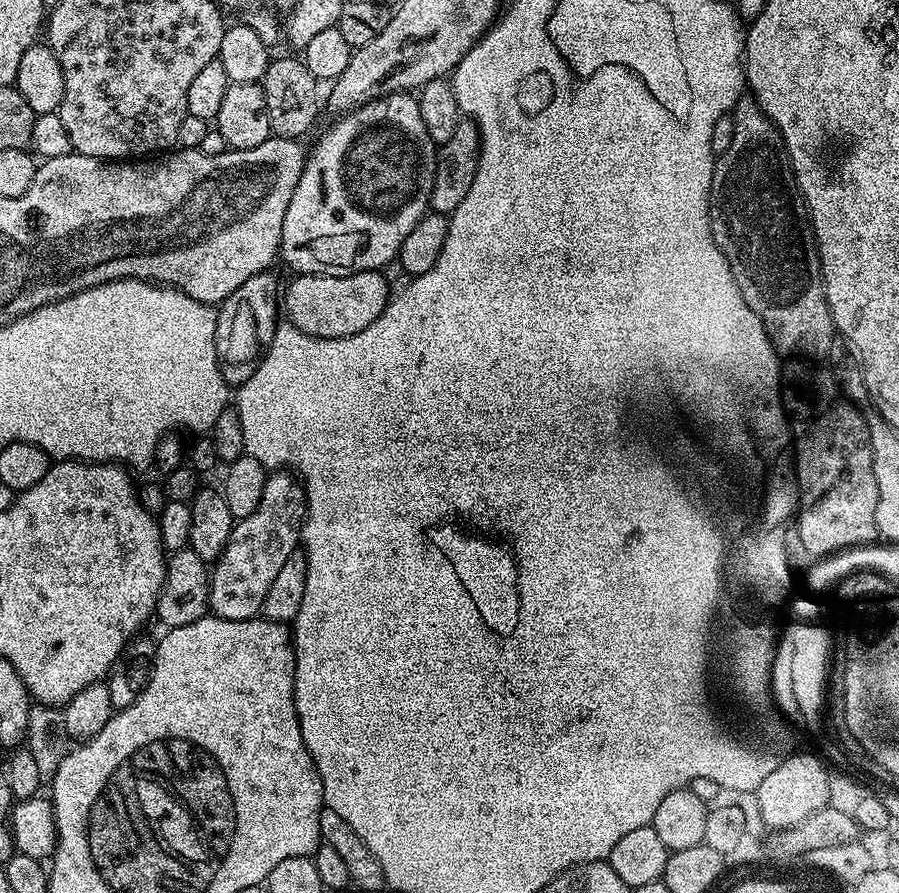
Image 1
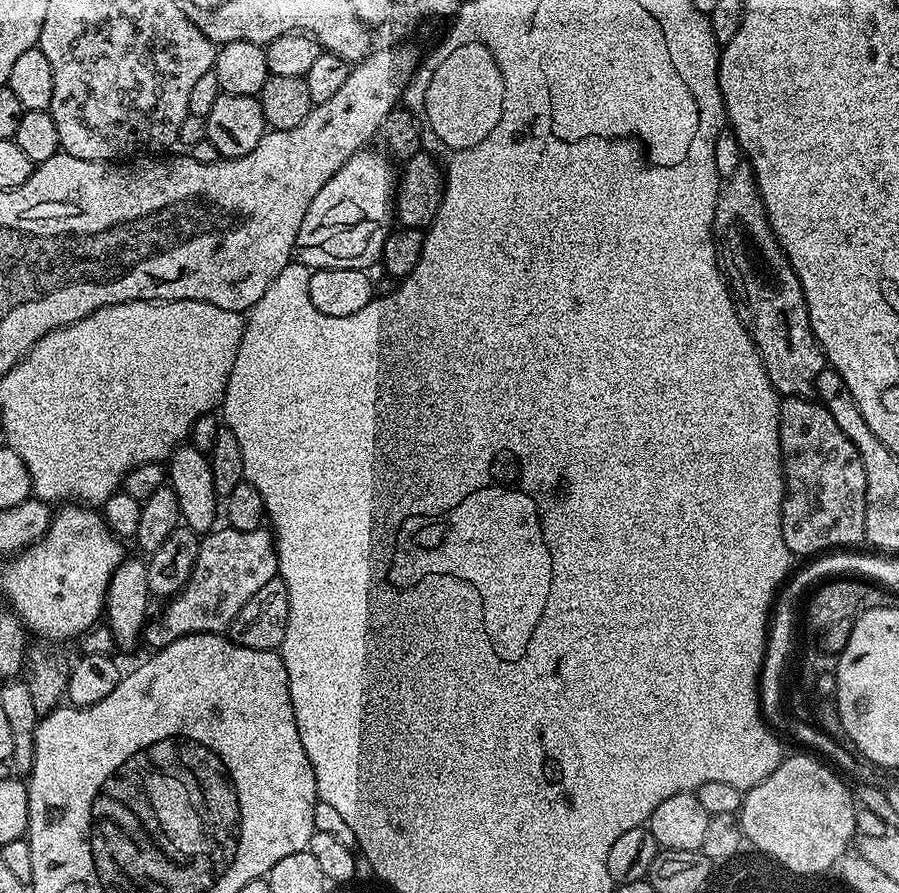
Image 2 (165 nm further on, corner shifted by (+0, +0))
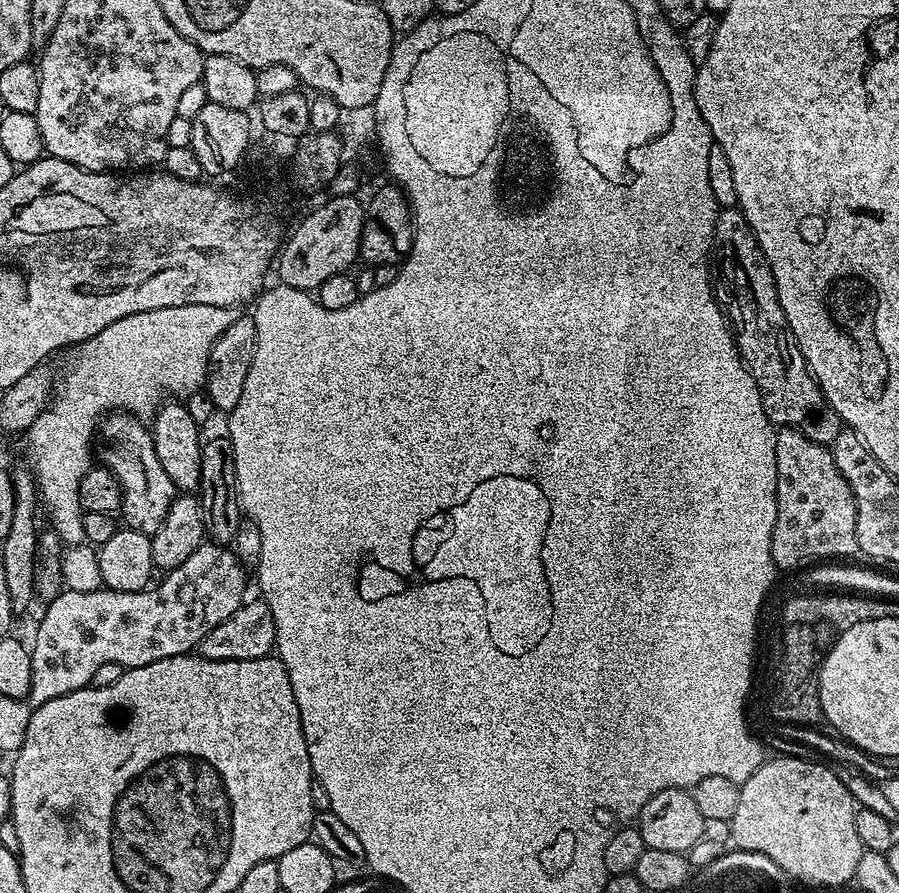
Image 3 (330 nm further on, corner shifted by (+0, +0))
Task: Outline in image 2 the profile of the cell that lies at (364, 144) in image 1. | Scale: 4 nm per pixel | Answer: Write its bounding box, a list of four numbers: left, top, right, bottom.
[295,150,398,270]

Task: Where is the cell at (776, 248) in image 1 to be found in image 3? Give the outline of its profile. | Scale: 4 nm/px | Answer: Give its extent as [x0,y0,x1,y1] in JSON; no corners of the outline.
[710,207,842,446]

